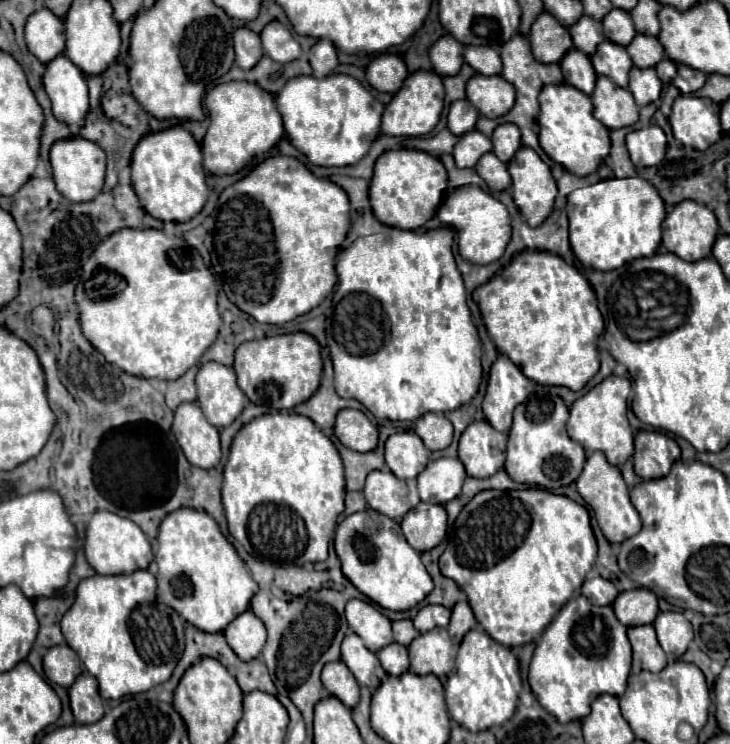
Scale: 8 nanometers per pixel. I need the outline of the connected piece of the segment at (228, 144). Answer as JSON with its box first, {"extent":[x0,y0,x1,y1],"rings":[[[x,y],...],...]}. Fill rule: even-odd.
{"extent":[201,82,283,176],"rings":[[[225,82],[215,86],[205,96],[209,112],[209,128],[203,138],[201,150],[205,170],[215,176],[227,176],[243,170],[255,156],[267,154],[283,138],[283,122],[271,94],[265,94],[253,82]]]}

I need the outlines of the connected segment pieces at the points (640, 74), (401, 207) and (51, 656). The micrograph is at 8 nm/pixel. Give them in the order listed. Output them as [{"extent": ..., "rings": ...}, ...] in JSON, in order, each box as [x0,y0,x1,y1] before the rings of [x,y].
[{"extent":[629,68,661,106],"rings":[[[633,68],[629,74],[629,92],[633,94],[639,106],[647,106],[661,96],[661,80],[653,70],[637,70]]]},{"extent":[369,150,447,230],"rings":[[[389,150],[375,164],[369,198],[379,222],[401,230],[417,230],[435,216],[445,190],[447,170],[437,158],[417,150]]]},{"extent":[43,644,83,688],"rings":[[[67,644],[49,648],[43,658],[43,668],[51,682],[65,688],[69,688],[75,682],[75,678],[83,672],[83,664],[77,658],[77,674],[75,674],[75,652]]]}]

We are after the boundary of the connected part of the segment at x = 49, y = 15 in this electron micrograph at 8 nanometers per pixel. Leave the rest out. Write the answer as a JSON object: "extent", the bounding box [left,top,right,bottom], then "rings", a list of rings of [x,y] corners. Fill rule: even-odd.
{"extent":[25,8,65,64],"rings":[[[41,8],[25,26],[25,42],[29,52],[47,64],[65,50],[65,26],[51,10]]]}

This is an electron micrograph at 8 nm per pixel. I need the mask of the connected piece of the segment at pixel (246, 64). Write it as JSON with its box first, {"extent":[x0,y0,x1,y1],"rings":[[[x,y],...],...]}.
{"extent":[233,28,263,70],"rings":[[[237,28],[233,34],[233,42],[235,42],[235,54],[237,54],[235,64],[243,70],[251,70],[263,56],[259,34],[251,32],[249,28]]]}

